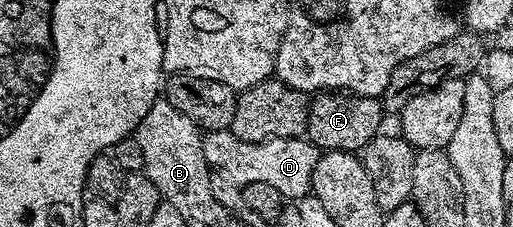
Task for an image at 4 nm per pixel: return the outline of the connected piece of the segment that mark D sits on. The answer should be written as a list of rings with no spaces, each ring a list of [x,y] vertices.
[[[208,132],[203,136],[203,154],[208,169],[220,172],[236,186],[265,182],[274,186],[287,202],[298,202],[311,192],[315,167],[321,152],[306,138],[273,138],[265,142],[245,142],[232,132]]]

